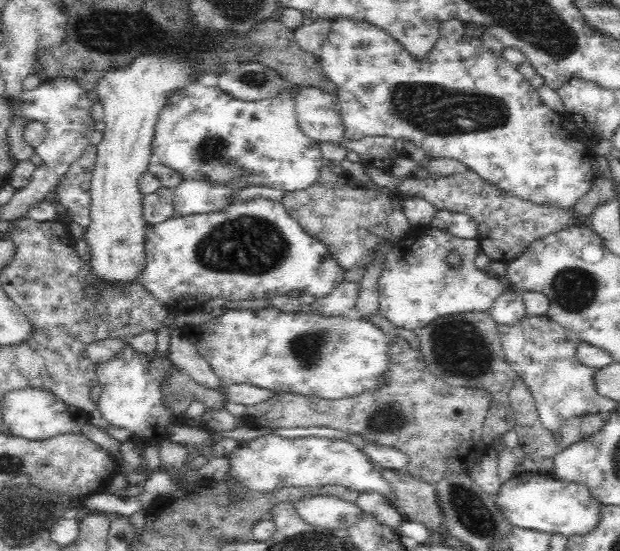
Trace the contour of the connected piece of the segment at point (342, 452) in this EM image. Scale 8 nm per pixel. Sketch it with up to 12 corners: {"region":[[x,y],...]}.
{"region":[[347,440],[240,441],[229,478],[262,496],[340,486],[391,501]]}

